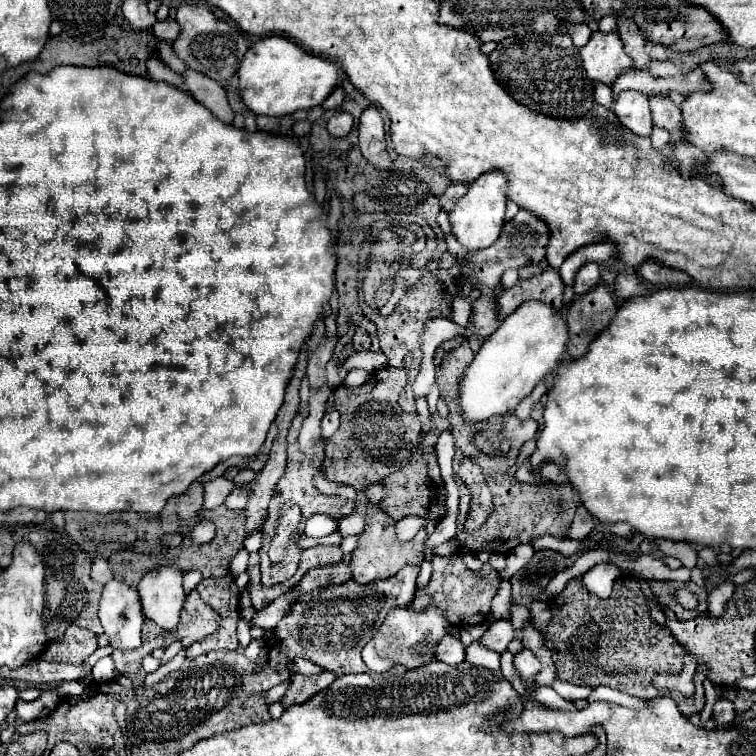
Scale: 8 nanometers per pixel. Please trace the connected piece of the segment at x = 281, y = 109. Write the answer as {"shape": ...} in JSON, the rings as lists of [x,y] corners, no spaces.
{"shape":[[[283,35],[259,39],[243,57],[239,65],[239,95],[249,111],[255,115],[283,117],[299,109],[321,105],[333,91],[337,81],[337,67],[313,53],[307,53],[297,43]]]}

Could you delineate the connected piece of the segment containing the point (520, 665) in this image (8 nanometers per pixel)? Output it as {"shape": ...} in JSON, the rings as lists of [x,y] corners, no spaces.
{"shape":[[[523,647],[517,655],[515,655],[515,667],[517,667],[517,671],[521,673],[521,677],[523,677],[523,681],[527,681],[529,685],[535,685],[535,675],[537,675],[537,671],[541,669],[541,663],[539,663],[539,659],[531,653],[531,649],[527,649],[527,647]]]}

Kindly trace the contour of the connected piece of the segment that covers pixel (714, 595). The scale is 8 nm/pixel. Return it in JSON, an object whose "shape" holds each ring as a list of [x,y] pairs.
{"shape":[[[721,581],[717,587],[707,587],[707,599],[709,599],[709,615],[717,617],[723,615],[725,603],[731,599],[735,591],[735,585],[731,581]]]}

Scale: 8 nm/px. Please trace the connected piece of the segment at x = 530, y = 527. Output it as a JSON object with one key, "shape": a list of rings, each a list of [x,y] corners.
{"shape":[[[493,475],[487,477],[491,497],[493,497],[493,513],[491,517],[475,531],[457,535],[461,547],[467,551],[489,551],[507,555],[519,543],[529,543],[543,535],[553,535],[563,539],[567,529],[571,527],[577,503],[571,485],[551,485],[551,487],[533,487],[527,483],[519,483],[515,477]]]}

